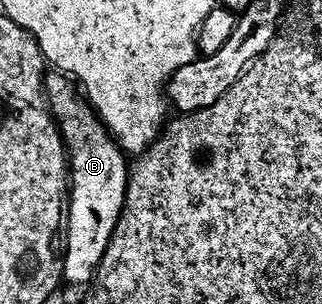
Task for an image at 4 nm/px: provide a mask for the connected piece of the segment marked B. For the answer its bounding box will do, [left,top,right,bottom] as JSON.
[43,72,130,287]

